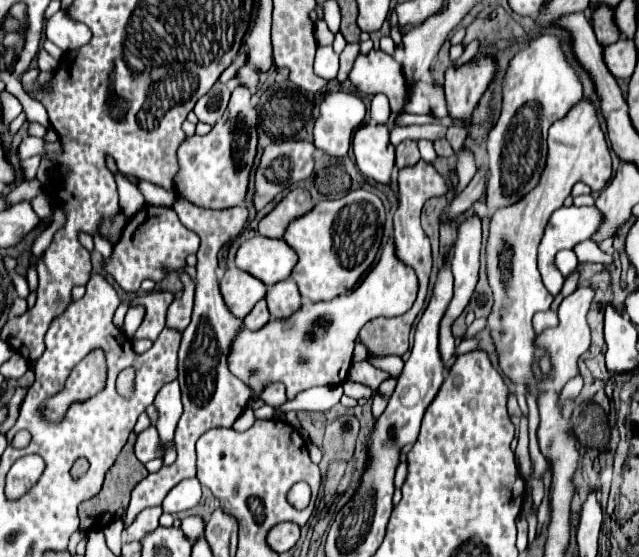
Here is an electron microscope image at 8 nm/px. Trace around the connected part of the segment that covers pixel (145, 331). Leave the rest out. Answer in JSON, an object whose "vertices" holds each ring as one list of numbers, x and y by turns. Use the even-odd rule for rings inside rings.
{"vertices":[[162,291,162,293,146,293,146,295,138,295,136,299,132,299,130,306,143,305,146,309,144,321,138,327,138,331,134,333,134,339,156,339,160,335,160,331,166,327,166,311,172,303,174,295,170,291]]}

